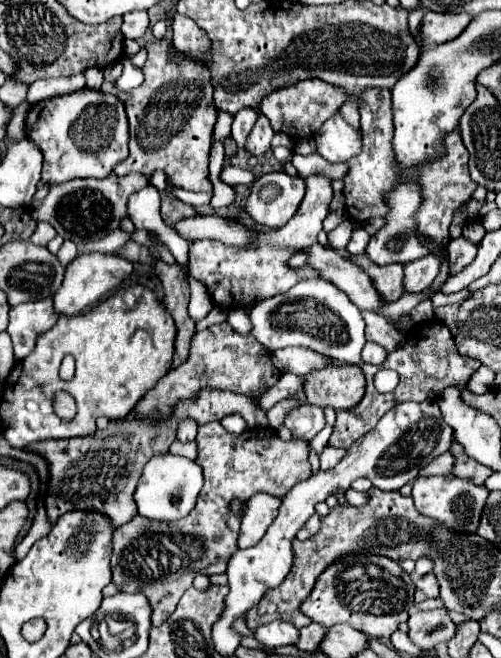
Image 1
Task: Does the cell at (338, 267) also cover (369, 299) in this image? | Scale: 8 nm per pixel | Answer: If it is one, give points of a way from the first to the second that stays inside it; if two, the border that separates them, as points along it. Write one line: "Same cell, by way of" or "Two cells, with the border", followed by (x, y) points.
Same cell, by way of (353, 286)

